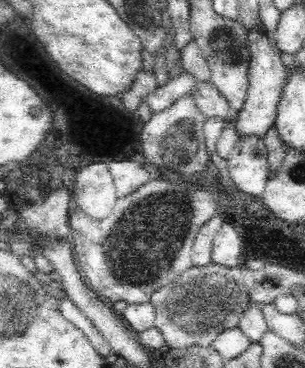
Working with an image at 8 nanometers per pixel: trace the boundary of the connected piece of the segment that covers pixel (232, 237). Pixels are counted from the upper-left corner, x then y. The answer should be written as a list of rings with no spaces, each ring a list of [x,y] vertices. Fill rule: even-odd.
[[[223,224],[217,230],[213,240],[212,262],[227,268],[234,268],[241,266],[242,261],[239,234],[235,232],[231,224]]]

